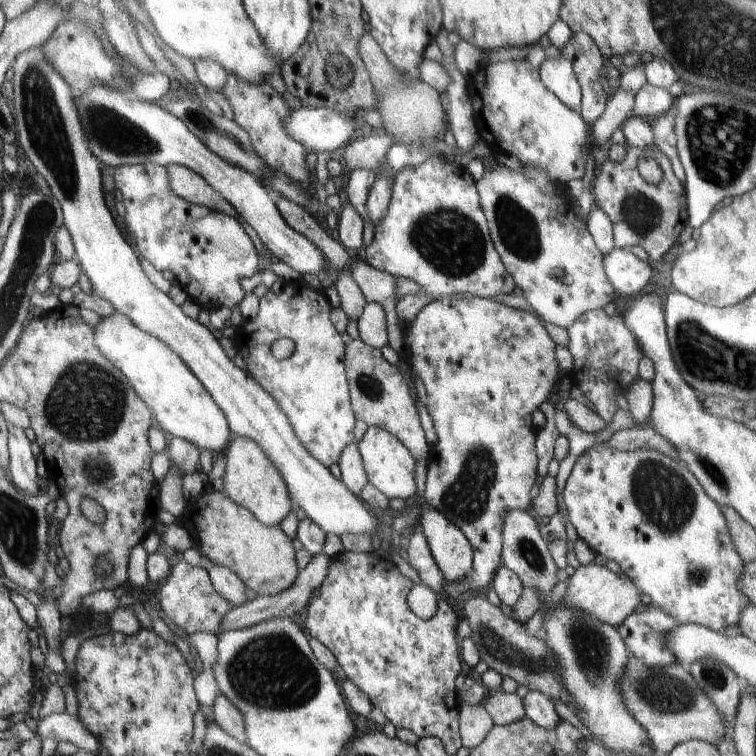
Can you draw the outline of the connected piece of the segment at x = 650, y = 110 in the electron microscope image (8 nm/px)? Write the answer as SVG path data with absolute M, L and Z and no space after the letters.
M646 84L634 95L633 114L651 122L666 114L674 106L674 99L667 89Z

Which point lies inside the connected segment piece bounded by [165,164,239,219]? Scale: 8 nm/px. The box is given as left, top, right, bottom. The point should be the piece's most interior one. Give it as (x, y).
(186, 183)

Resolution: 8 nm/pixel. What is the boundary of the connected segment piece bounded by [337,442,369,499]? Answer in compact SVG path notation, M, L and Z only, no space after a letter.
M355 442L348 444L348 446L340 452L340 458L337 463L338 468L340 468L341 481L344 483L344 486L346 486L354 496L360 499L360 493L369 483L369 480L367 479L362 457Z

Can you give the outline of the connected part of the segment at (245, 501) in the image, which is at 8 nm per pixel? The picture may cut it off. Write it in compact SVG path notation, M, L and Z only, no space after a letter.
M234 436L224 456L226 460L226 472L222 478L224 494L234 504L247 508L262 524L279 526L282 518L286 518L295 505L276 466L266 458L266 454L258 448L254 440L242 436Z

